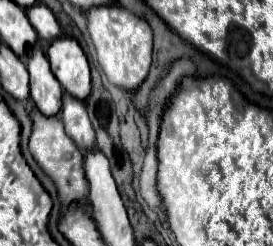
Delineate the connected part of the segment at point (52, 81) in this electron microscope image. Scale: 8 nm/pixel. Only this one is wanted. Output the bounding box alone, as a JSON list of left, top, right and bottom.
[26,49,62,115]

